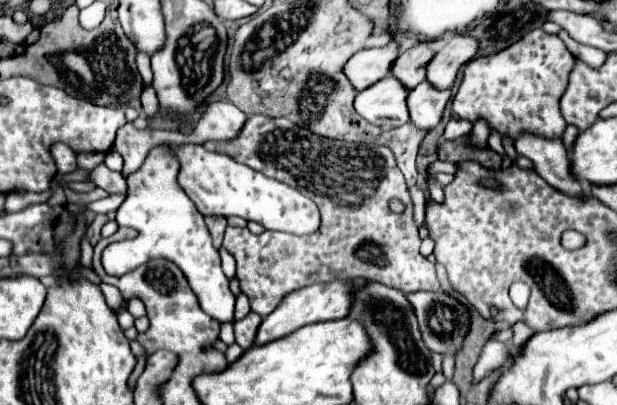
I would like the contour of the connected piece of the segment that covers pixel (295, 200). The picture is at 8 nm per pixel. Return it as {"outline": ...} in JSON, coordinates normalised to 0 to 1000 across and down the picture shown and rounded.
{"outline":[[[287,360],[287,385],[293,400],[290,454],[329,533],[391,533],[397,543],[420,548],[429,568],[455,568],[485,583],[517,568],[517,514],[485,469],[433,440],[365,380],[339,375],[329,360]]]}

